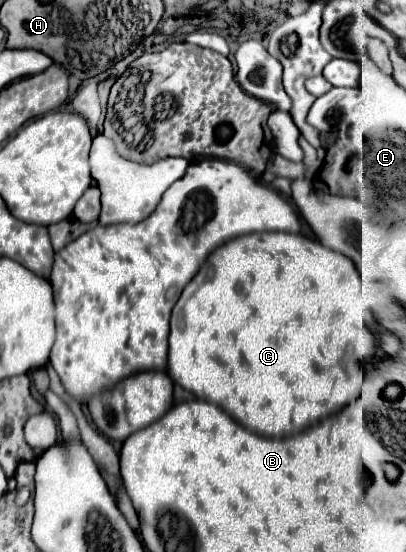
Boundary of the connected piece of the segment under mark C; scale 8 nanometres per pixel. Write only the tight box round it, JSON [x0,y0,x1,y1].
[171,232,369,438]

